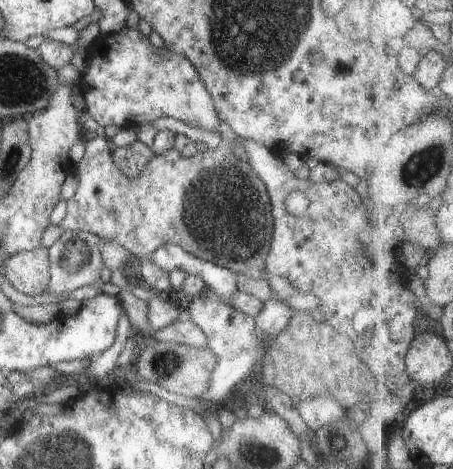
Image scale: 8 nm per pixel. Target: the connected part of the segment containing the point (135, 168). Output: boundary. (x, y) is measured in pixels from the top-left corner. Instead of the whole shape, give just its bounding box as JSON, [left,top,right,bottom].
[111,139,152,179]

